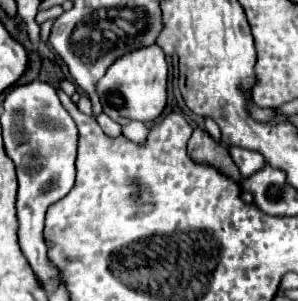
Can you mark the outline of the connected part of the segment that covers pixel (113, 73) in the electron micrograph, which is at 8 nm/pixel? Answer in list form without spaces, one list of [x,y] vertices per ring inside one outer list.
[[[158,46],[140,48],[138,52],[130,52],[118,58],[106,72],[106,76],[98,82],[98,94],[102,100],[102,110],[116,122],[154,122],[166,108],[166,90],[168,82],[168,64],[164,52]]]

